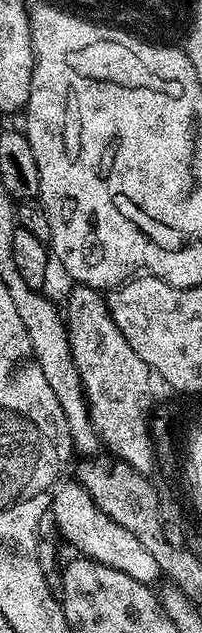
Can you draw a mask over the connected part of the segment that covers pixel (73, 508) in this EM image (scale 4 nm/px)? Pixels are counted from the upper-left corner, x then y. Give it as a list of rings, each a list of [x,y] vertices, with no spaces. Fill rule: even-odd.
[[[69,479],[66,485],[58,484],[52,494],[51,521],[53,517],[58,531],[77,548],[80,554],[115,571],[123,571],[123,575],[131,575],[131,579],[139,579],[147,586],[152,586],[153,580],[162,576],[159,563],[155,563],[151,551],[147,551],[147,547],[143,547],[143,543],[139,543],[139,539],[135,539],[135,535],[131,535],[127,527],[119,527],[115,519],[107,516],[77,480]]]

